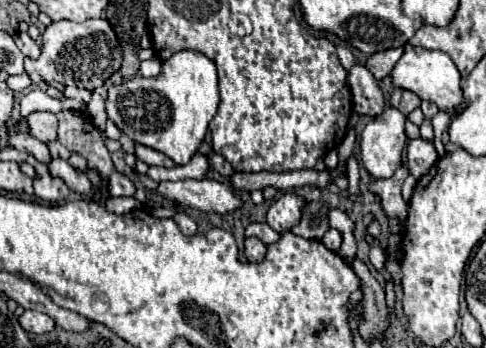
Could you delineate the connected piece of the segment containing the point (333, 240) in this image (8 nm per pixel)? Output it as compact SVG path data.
M330 228L330 230L322 236L322 244L324 244L328 250L338 252L338 250L340 250L340 244L342 244L342 234L340 234L336 228Z

